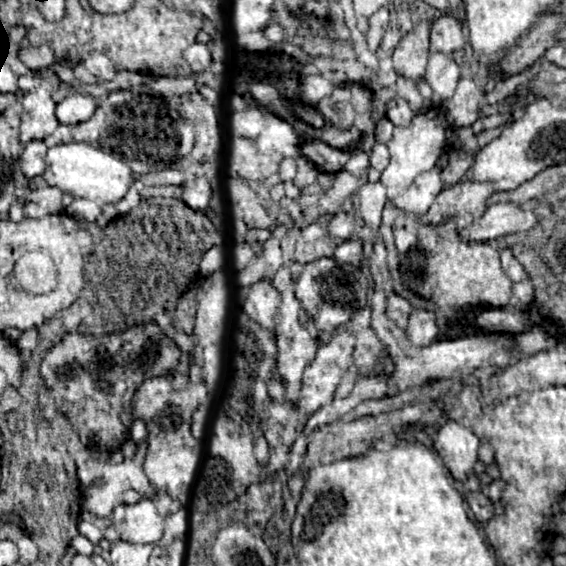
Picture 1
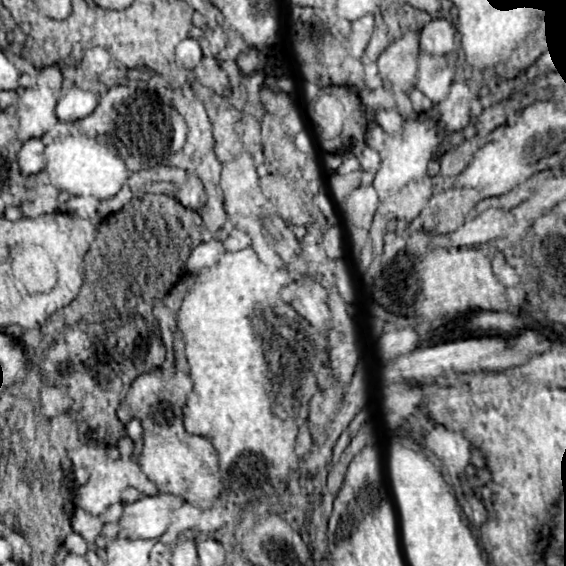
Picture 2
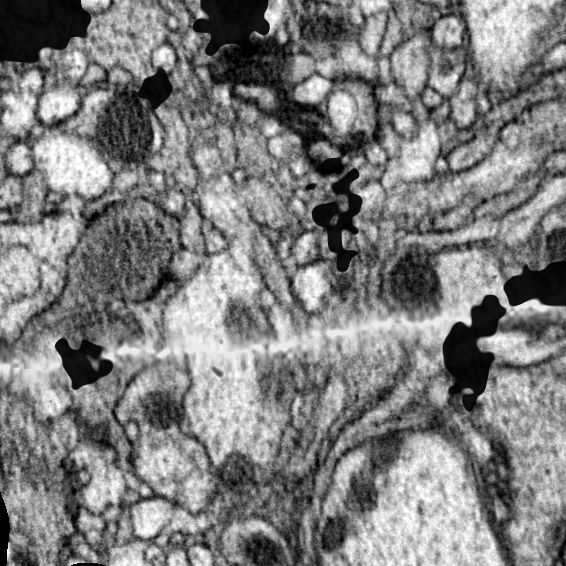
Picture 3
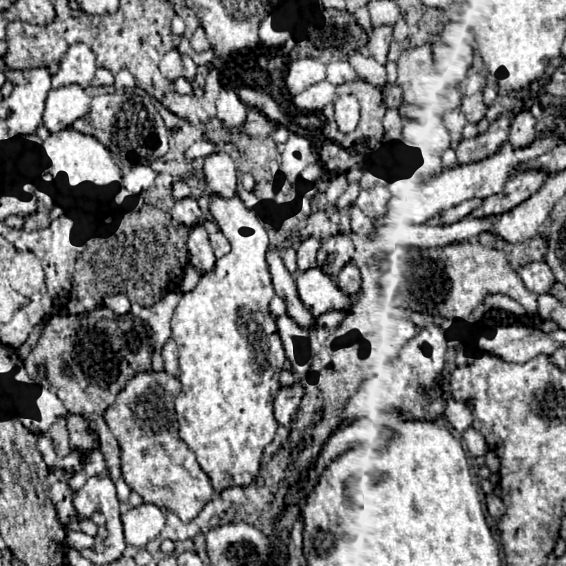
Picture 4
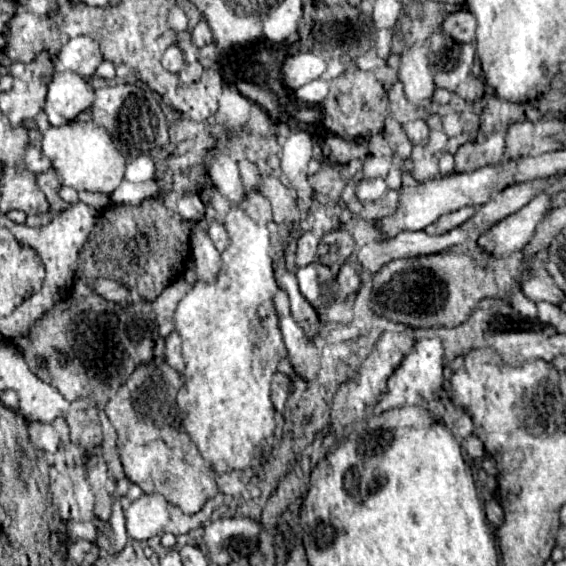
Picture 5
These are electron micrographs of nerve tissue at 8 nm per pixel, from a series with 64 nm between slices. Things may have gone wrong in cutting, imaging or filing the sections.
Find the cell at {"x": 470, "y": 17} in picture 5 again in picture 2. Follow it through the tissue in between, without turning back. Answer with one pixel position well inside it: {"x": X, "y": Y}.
{"x": 437, "y": 38}

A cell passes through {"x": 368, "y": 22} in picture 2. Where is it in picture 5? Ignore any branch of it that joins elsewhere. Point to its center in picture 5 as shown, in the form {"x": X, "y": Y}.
{"x": 383, "y": 47}

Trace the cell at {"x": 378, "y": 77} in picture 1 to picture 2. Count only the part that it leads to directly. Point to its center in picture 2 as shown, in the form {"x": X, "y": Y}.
{"x": 374, "y": 82}

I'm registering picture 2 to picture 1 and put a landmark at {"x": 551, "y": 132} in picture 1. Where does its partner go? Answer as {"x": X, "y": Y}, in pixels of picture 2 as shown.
{"x": 545, "y": 135}

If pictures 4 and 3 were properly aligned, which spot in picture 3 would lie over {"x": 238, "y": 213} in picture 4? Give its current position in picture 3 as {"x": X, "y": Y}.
{"x": 230, "y": 208}

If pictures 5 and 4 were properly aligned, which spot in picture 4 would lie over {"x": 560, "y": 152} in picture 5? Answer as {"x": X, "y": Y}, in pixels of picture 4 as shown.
{"x": 561, "y": 146}

